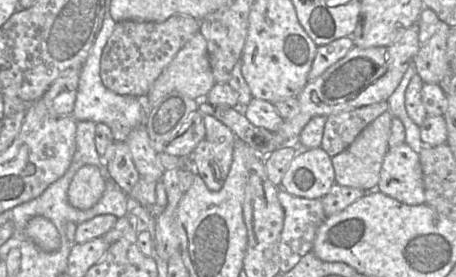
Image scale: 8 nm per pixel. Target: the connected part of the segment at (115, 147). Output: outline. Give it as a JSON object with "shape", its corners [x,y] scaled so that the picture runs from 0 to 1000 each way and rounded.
{"shape":[[[252,505],[243,516],[224,563],[224,585],[243,643],[276,700],[285,697],[309,643],[276,513]]]}

